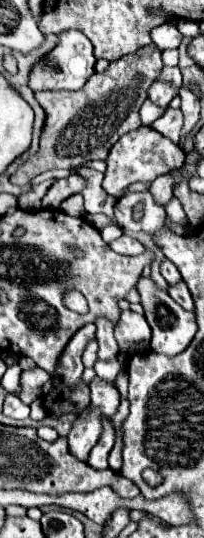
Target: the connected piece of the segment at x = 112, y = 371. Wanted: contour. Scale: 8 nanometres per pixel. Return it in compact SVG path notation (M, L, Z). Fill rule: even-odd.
M97 361L95 373L107 383L115 383L115 379L119 375L119 363L117 361Z

